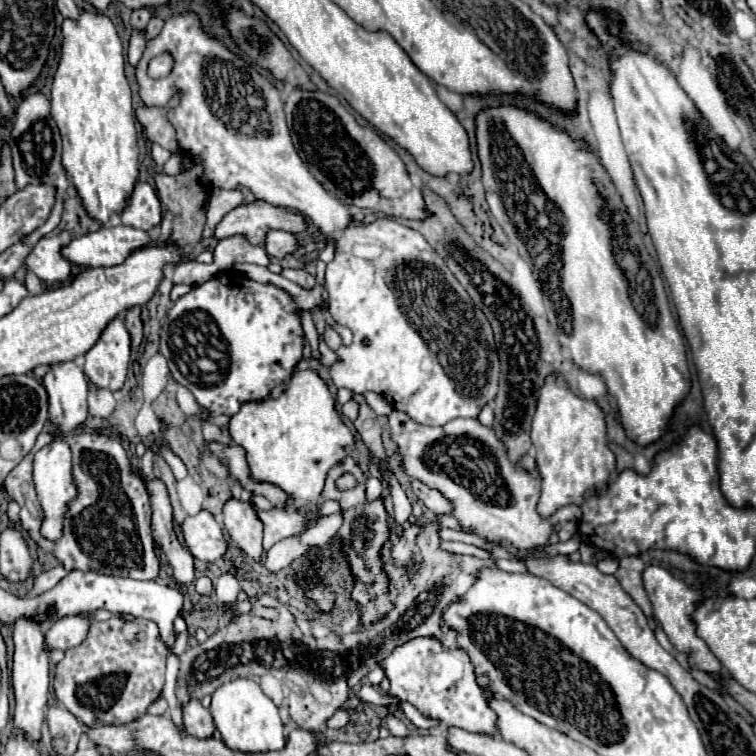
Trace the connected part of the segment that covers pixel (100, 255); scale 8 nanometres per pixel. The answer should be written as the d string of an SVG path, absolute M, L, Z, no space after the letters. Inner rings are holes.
M101 226L97 232L89 232L73 238L61 248L61 256L75 266L117 266L133 250L151 244L147 232L129 226Z

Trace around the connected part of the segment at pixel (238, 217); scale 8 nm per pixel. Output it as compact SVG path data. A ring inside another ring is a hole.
M253 200L233 208L215 228L213 238L223 240L229 236L245 236L253 246L265 246L269 230L287 230L301 234L307 230L307 222L301 214L293 214L283 206L273 206L265 200Z

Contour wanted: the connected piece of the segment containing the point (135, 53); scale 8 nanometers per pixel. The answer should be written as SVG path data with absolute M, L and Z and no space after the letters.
M133 30L133 34L131 34L131 44L129 44L129 62L131 62L131 66L135 66L135 64L139 62L141 54L143 54L143 50L145 50L145 44L147 44L147 40L143 38L143 32Z

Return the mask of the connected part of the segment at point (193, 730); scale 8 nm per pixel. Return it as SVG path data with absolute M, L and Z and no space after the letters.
M191 700L185 708L183 708L183 722L185 722L185 730L189 736L195 738L211 738L215 732L215 724L211 718L211 712L207 708L201 706L199 700Z

